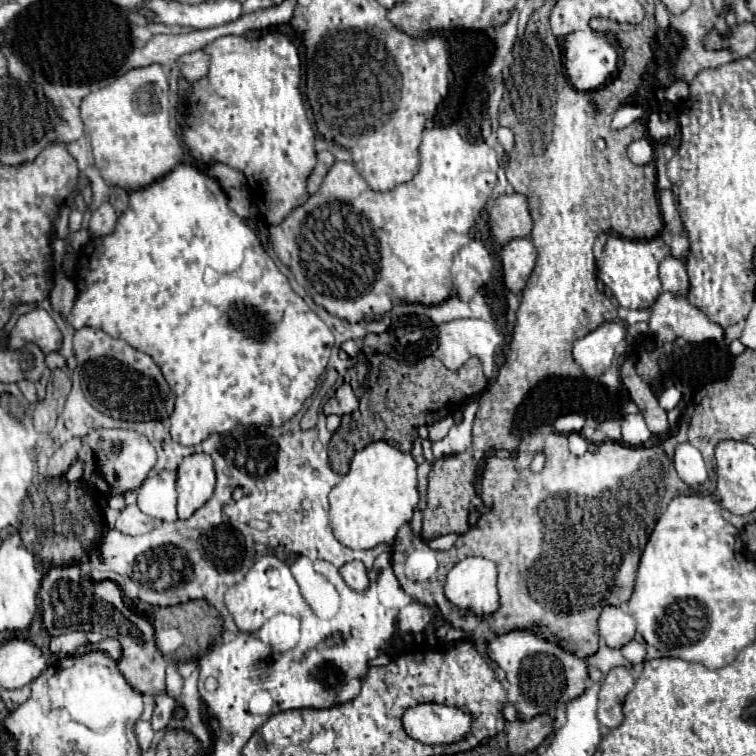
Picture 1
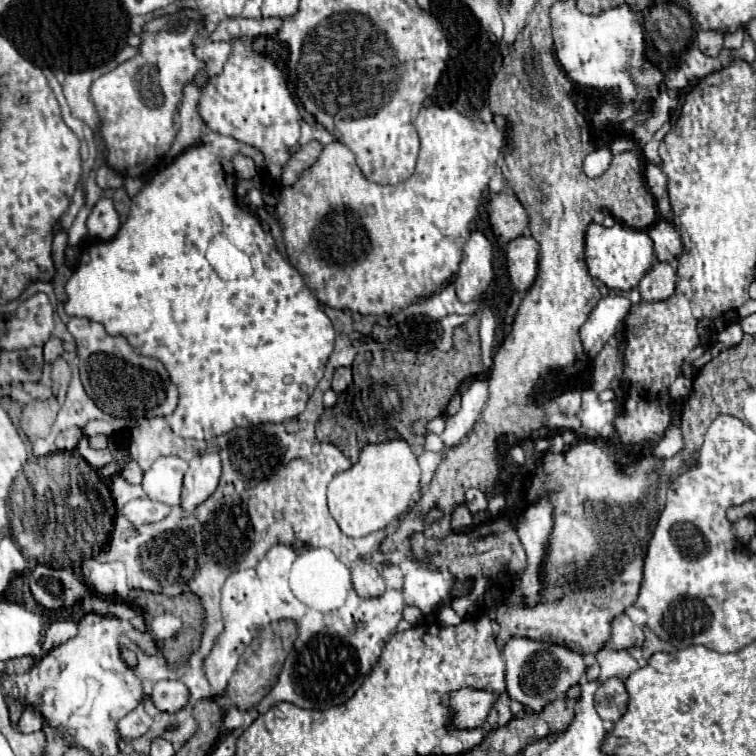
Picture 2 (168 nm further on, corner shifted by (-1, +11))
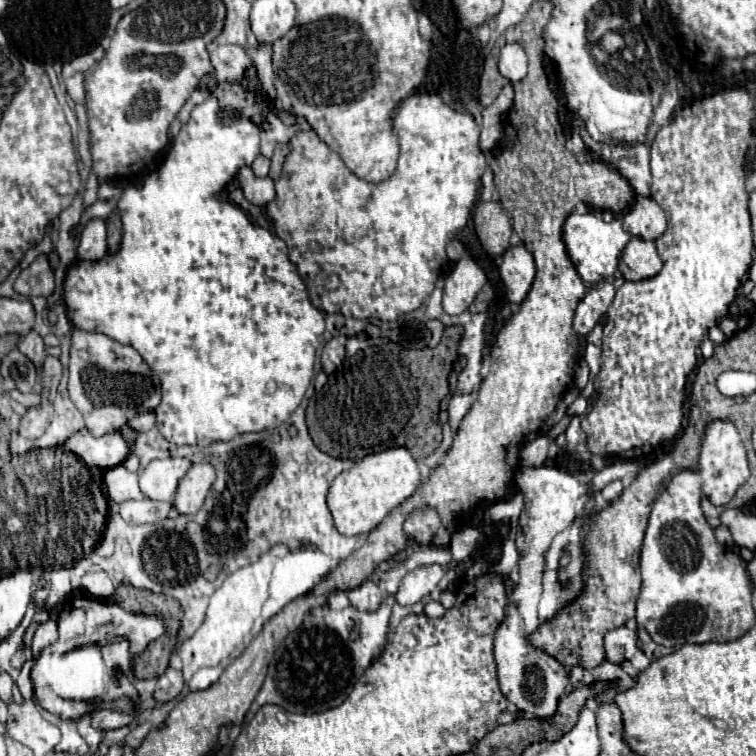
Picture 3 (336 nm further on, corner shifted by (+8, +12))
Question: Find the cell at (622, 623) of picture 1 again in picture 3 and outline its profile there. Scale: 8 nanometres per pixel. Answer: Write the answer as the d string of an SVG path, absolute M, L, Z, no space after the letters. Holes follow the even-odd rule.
M620 626L604 636L604 648L606 648L606 660L620 664L622 660L632 658L634 652L638 650L638 636L634 630Z

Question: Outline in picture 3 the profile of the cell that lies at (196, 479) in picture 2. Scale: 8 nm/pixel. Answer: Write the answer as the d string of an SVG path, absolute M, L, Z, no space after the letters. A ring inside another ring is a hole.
M210 462L192 464L190 470L184 474L184 478L178 484L174 508L180 514L196 514L210 490L214 478L216 478L216 470Z

